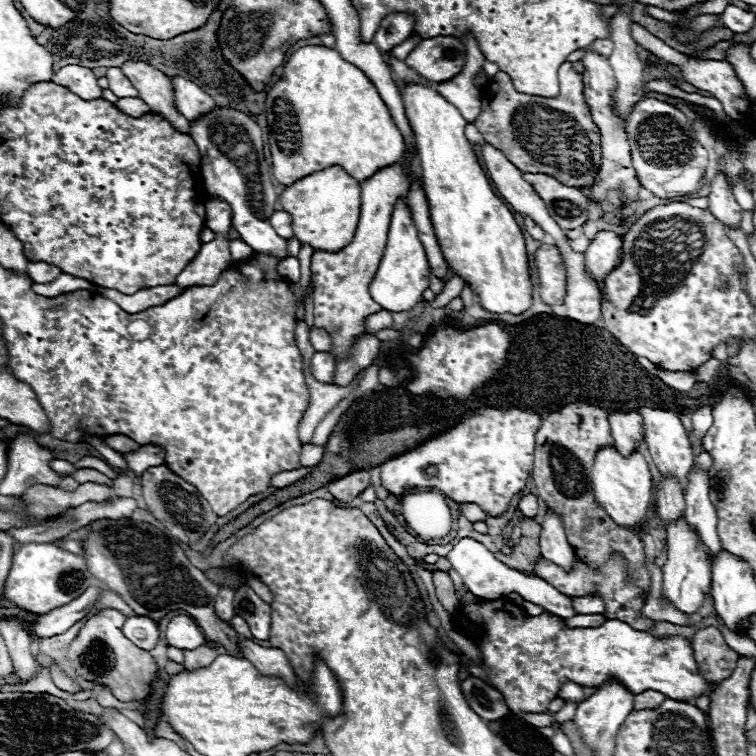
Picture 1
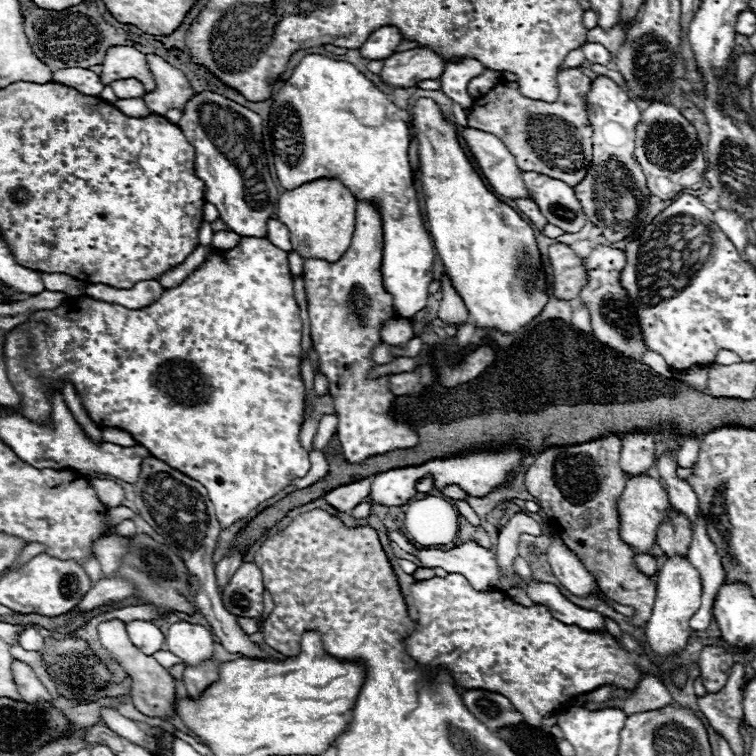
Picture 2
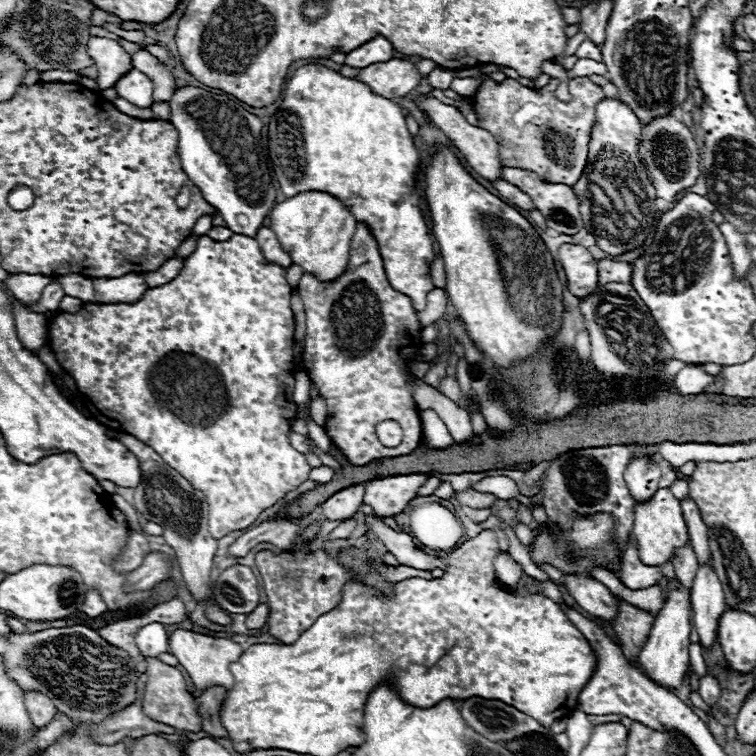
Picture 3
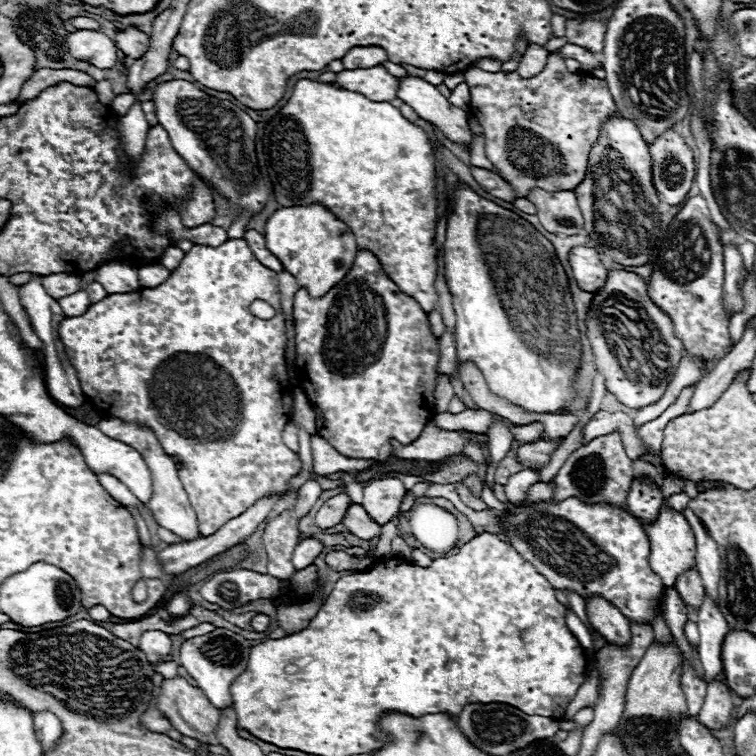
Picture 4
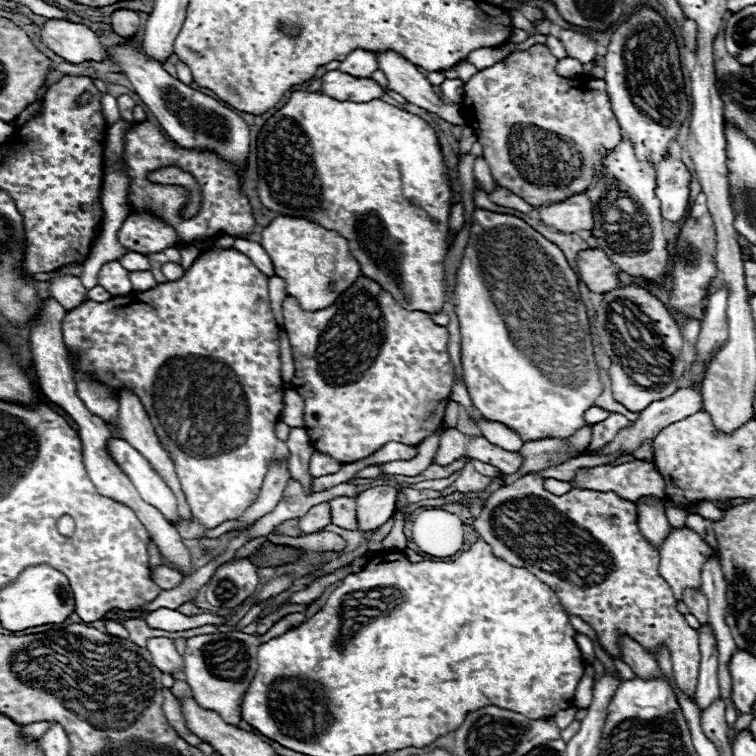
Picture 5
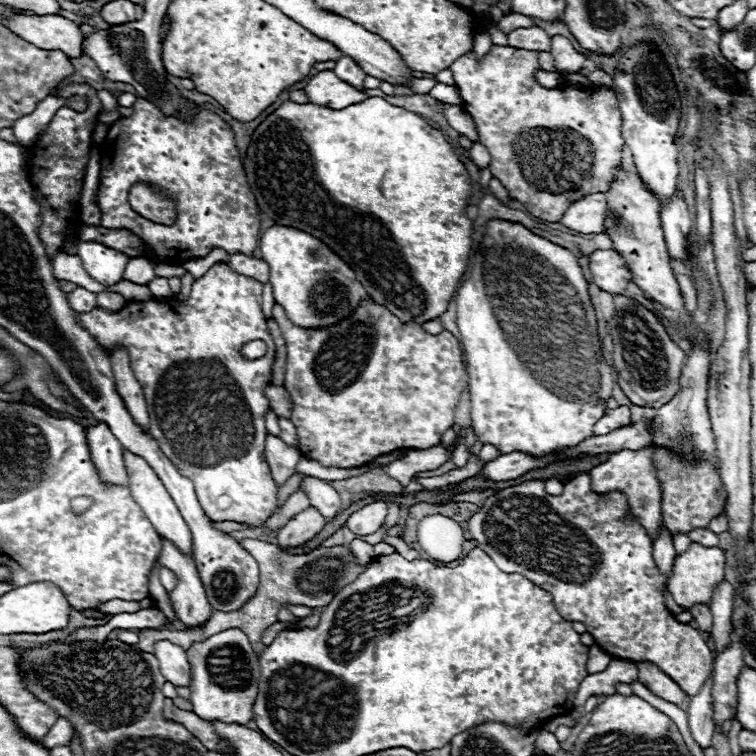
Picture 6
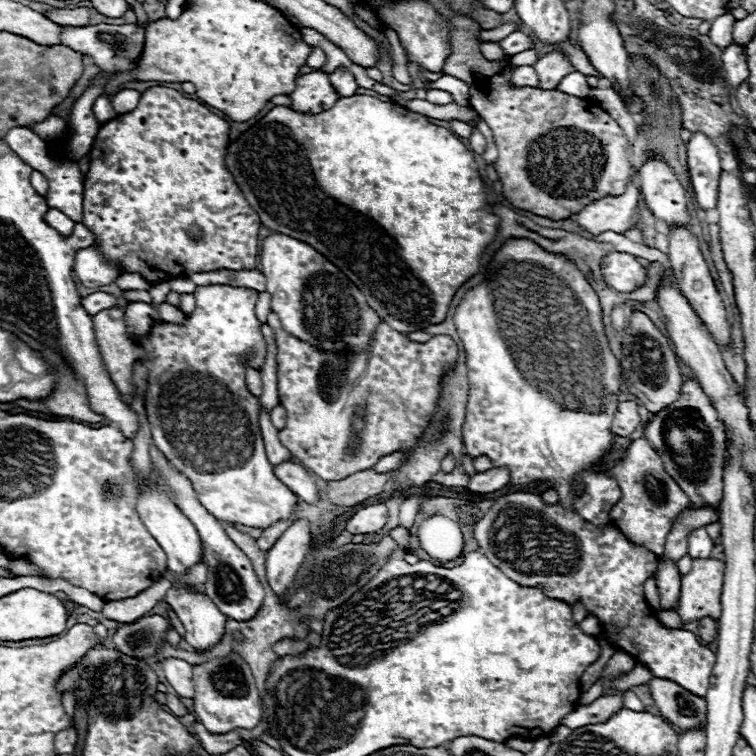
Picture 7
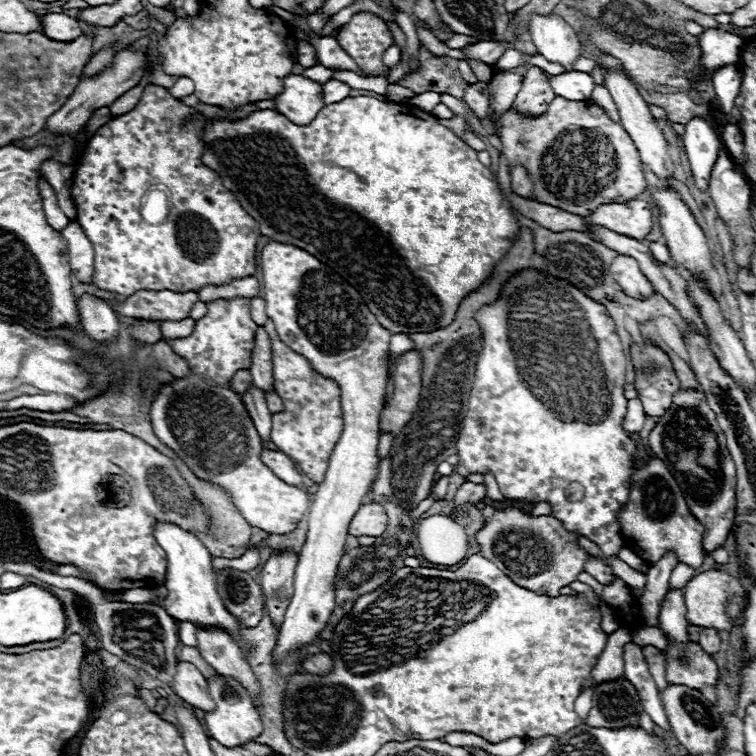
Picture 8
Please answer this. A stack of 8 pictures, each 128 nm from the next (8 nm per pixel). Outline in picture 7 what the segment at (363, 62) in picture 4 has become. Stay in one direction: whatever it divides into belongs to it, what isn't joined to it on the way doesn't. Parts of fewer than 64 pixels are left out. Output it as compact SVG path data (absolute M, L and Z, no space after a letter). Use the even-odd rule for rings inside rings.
M340 68L340 70L330 74L330 84L334 86L334 90L338 90L338 96L350 96L358 88L354 76L348 70L344 70L344 68Z

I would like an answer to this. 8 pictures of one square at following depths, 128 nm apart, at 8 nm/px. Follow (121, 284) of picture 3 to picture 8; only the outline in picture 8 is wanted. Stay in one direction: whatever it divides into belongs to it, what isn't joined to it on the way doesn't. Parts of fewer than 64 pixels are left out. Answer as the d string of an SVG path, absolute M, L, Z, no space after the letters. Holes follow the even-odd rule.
M70 220L66 228L60 230L62 238L66 238L66 250L70 260L70 270L80 282L90 282L94 270L94 250L90 240L84 236L82 226L76 220Z

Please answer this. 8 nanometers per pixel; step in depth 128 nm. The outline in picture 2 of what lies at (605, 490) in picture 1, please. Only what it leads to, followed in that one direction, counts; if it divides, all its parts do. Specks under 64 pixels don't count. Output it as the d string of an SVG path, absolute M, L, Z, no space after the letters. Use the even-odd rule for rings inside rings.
M626 476L626 488L624 494L618 502L620 508L620 518L622 518L622 530L620 536L622 540L636 552L636 554L650 554L650 550L656 546L656 538L658 538L658 526L668 518L668 510L672 510L668 492L664 490L664 486L654 480L652 476Z

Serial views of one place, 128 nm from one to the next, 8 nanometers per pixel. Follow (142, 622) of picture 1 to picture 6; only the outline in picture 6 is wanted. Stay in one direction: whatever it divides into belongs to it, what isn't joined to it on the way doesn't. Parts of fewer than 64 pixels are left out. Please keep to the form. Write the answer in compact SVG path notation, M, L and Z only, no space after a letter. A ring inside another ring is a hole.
M162 640L154 646L154 656L160 662L160 672L162 676L172 682L174 686L190 686L190 664L186 658L186 652L180 646L174 646L168 640Z

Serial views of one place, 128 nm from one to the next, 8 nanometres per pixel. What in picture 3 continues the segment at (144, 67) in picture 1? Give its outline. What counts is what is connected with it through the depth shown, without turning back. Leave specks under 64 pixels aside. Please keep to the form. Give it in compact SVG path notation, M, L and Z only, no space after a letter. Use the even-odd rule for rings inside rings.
M92 36L86 44L86 52L90 58L94 58L94 64L98 68L96 84L100 90L112 88L120 76L132 70L130 54L116 40Z

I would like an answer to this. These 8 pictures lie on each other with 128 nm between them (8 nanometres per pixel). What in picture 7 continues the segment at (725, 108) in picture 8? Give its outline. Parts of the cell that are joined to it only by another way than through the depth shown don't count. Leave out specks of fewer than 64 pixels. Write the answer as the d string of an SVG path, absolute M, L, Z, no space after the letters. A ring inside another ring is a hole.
M738 44L728 46L722 54L722 66L726 70L726 84L730 88L740 86L748 78L748 64L746 64L744 46L738 46Z

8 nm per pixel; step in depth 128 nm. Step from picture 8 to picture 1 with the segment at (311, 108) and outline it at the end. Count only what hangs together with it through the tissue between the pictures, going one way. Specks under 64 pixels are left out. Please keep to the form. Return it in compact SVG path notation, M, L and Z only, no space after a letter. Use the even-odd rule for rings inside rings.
M438 36L422 40L404 64L430 82L446 82L454 78L466 60L466 46L454 36Z

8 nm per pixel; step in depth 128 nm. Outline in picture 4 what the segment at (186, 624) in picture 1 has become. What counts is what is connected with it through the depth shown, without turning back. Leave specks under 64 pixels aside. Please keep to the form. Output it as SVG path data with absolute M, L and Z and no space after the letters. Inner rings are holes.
M216 628L210 634L202 634L196 638L190 638L182 642L180 646L180 664L186 668L186 672L196 680L196 686L206 694L210 704L218 710L222 708L232 708L232 694L230 686L238 674L246 672L248 666L248 656L250 656L250 640L230 632L226 628Z

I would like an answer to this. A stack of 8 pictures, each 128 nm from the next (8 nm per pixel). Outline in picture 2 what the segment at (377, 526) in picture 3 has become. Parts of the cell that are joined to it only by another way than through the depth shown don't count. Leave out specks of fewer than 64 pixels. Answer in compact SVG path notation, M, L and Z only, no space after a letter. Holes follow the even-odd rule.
M466 542L452 550L416 548L414 556L424 568L444 568L448 574L462 574L476 590L498 590L494 552L476 542Z

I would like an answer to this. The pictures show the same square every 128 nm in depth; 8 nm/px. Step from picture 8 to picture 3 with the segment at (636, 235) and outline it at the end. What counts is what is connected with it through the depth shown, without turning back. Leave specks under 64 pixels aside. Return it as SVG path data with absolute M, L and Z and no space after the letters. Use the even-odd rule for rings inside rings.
M504 168L502 178L514 186L518 186L524 194L528 194L534 202L534 206L542 212L546 218L546 226L560 232L560 234L576 234L584 228L580 210L578 210L578 198L574 196L572 188L566 184L550 184L542 182L534 172L518 170L518 168ZM552 212L562 212L568 218L552 220Z

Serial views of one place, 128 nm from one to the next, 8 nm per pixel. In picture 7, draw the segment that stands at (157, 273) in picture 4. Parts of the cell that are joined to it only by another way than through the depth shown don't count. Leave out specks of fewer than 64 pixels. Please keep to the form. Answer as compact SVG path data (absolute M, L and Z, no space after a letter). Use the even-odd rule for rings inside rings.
M124 274L124 276L118 278L116 284L122 290L148 290L150 288L150 284L142 276L138 276L138 274Z

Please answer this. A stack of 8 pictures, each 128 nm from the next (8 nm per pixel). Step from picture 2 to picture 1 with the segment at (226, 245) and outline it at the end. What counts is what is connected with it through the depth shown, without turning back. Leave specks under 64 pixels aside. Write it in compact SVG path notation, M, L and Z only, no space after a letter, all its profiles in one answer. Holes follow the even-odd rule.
M230 240L228 246L230 246L230 254L234 260L246 260L252 254L250 246L246 246L246 242L242 240Z

